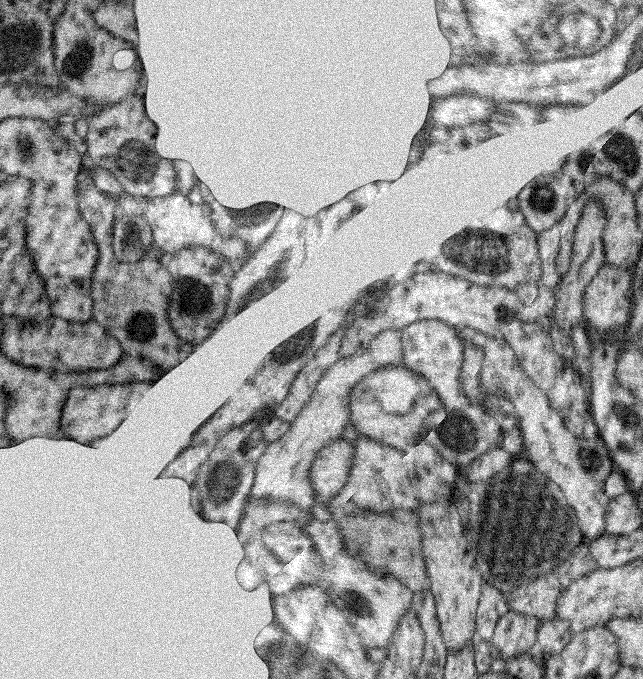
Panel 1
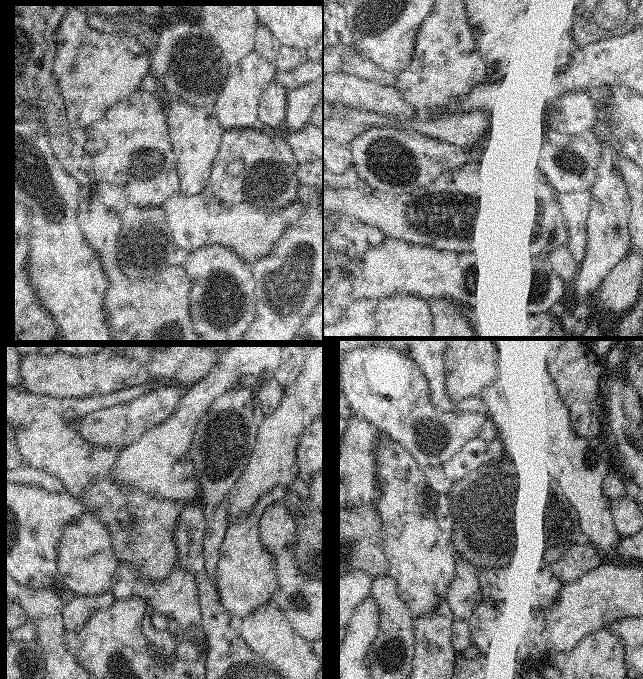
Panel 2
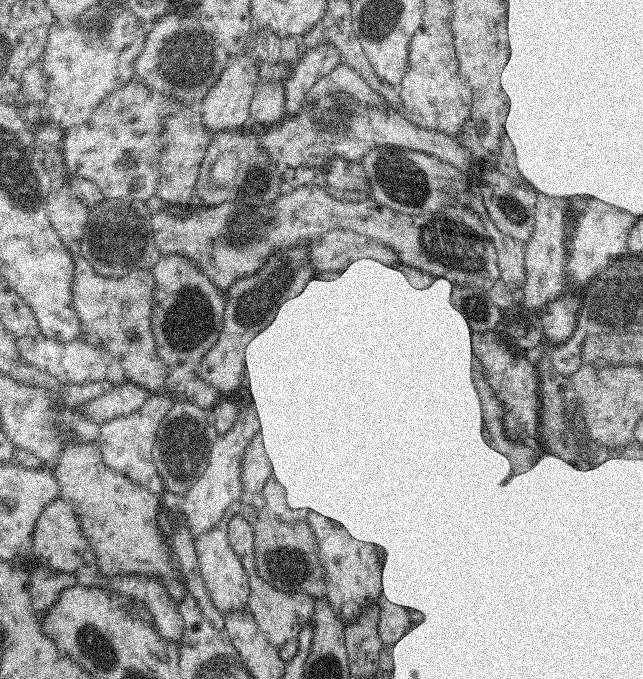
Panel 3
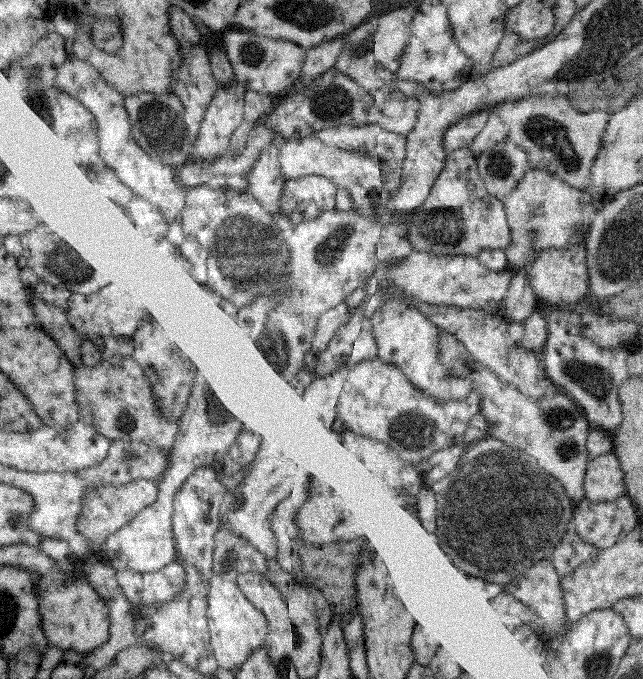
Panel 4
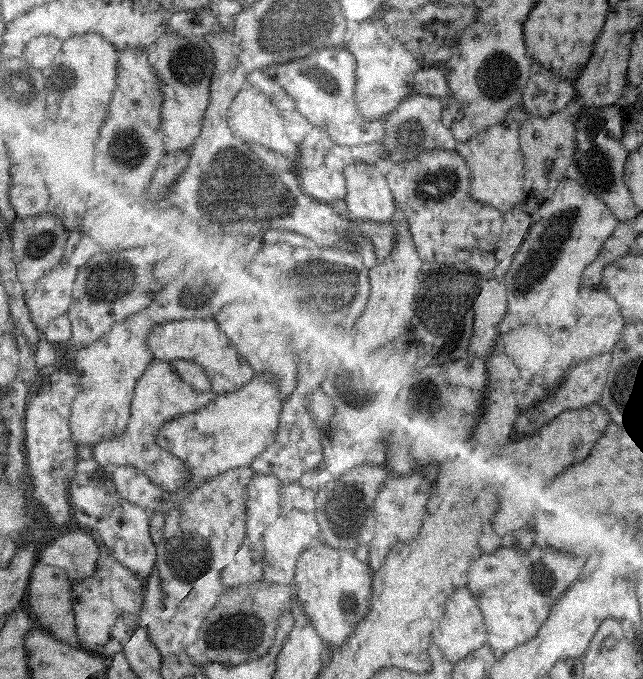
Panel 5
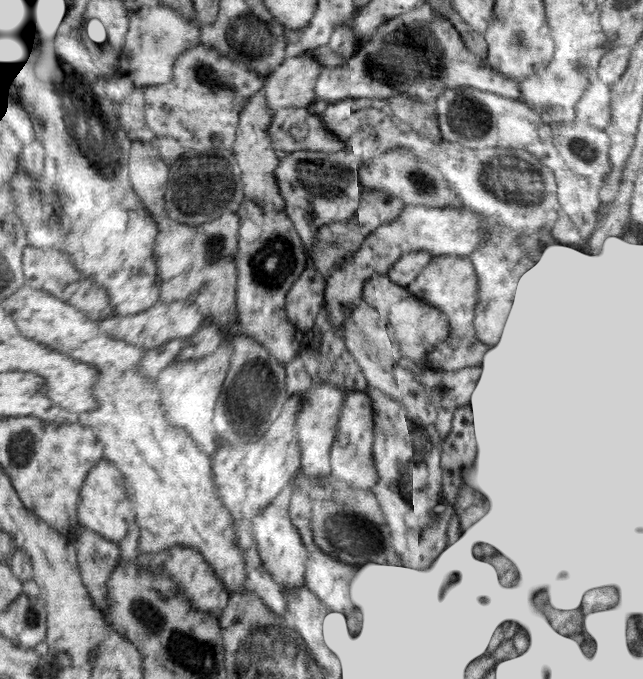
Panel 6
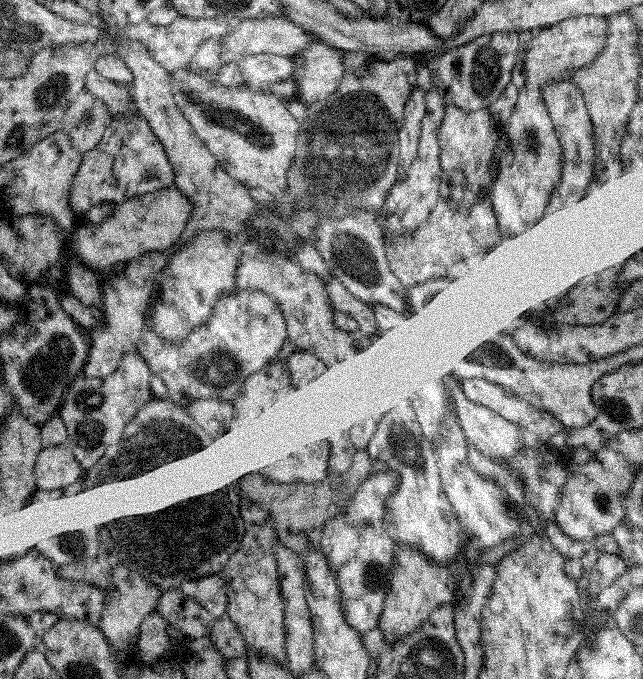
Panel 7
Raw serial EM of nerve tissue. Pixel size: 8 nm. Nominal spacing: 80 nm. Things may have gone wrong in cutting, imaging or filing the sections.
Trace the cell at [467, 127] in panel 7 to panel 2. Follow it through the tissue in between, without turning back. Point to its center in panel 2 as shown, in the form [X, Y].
[251, 232]

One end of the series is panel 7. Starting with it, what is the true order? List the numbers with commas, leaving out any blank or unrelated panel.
7, 4, 1, 2, 3, 6, 5

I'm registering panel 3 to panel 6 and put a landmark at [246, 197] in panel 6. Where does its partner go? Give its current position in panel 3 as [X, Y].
[159, 260]

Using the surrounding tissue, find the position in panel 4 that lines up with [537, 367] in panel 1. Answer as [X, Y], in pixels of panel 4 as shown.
[493, 350]

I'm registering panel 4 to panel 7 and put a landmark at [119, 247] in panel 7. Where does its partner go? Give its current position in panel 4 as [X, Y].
[475, 292]

